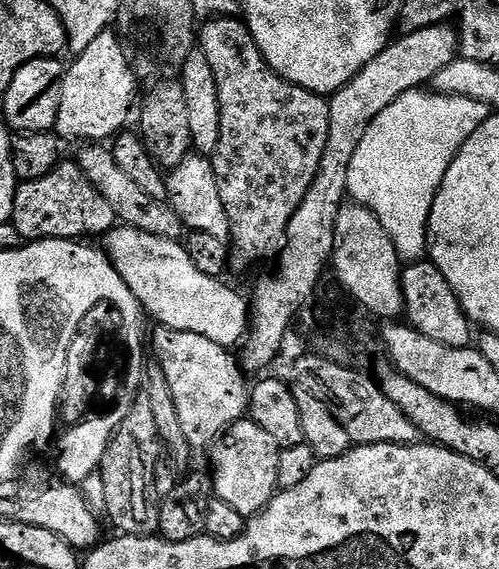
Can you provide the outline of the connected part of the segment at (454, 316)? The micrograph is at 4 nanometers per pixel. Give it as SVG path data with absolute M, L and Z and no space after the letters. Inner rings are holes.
M421 259L405 264L400 274L400 286L404 296L403 316L412 328L426 335L426 339L434 339L434 343L446 343L446 347L466 348L473 344L473 322L468 320L458 295L454 295L450 283L446 283L442 271L438 271L431 260Z

